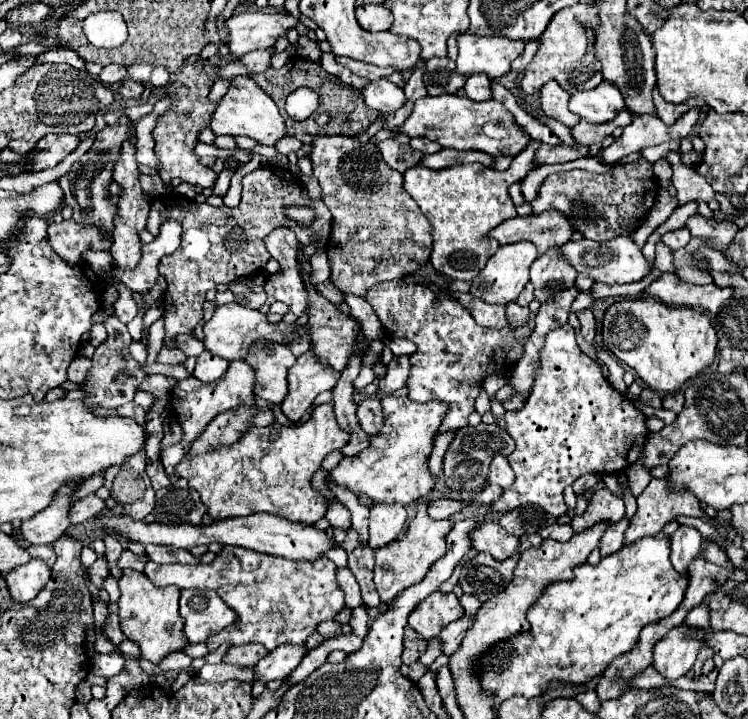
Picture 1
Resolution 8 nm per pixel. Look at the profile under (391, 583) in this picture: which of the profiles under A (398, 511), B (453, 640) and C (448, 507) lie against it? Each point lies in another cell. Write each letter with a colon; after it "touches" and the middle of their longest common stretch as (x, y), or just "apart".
A: touches (387, 543)
B: apart
C: touches (437, 519)

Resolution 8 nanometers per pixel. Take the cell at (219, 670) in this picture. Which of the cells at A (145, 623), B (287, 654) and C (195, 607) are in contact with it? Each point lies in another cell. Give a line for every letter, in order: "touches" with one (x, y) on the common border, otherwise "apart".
A: apart
B: touches (254, 672)
C: apart

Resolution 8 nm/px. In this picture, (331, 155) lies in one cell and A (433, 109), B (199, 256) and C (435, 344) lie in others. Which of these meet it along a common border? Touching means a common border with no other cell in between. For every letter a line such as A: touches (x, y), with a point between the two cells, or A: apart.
A: apart
B: touches (332, 220)
C: touches (380, 283)

